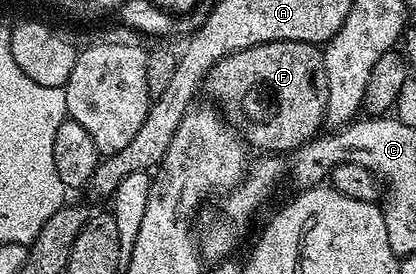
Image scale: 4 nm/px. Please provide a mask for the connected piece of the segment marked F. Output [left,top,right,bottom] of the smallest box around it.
[208,41,326,155]

